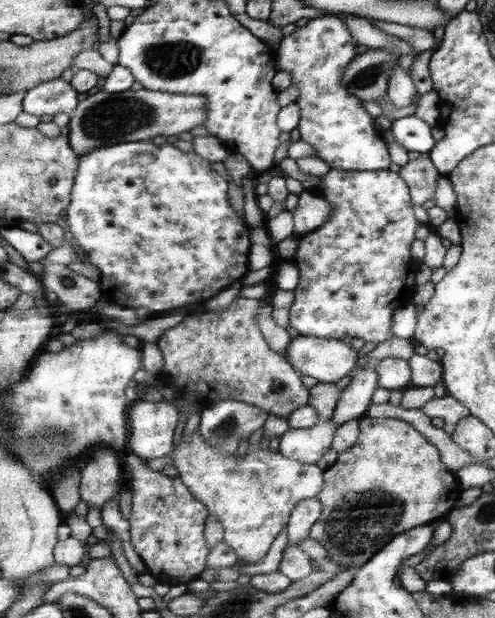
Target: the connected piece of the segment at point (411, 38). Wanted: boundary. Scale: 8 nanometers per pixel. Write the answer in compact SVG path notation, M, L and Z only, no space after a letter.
M370 20L370 23L381 31L404 40L404 42L412 46L414 52L423 53L428 49L436 51L442 45L442 41L437 41L433 33L422 29L415 29L397 23L388 23L382 20Z

